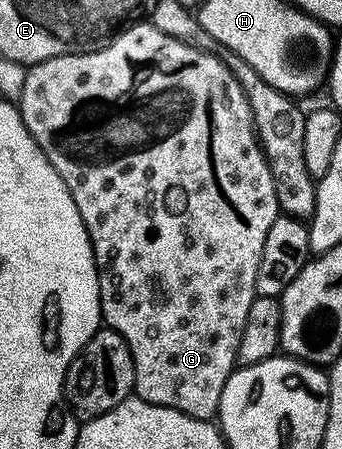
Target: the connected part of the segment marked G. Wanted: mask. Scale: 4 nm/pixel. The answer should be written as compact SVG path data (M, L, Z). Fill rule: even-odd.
M143 20L116 34L99 50L88 54L57 56L30 67L17 105L25 128L41 152L45 152L49 164L53 164L65 188L69 188L69 196L73 196L77 212L81 212L81 220L95 253L99 312L106 329L118 332L129 348L135 373L134 397L154 406L173 408L190 418L214 419L219 413L221 392L237 366L237 348L241 344L245 316L249 316L249 304L253 304L257 297L255 281L257 264L261 264L261 248L265 248L269 227L281 213L277 193L274 192L275 181L259 146L259 137L255 135L255 118L241 84L237 84L233 72L225 68L220 55L189 48L189 44L181 44L181 40L165 36L165 32L157 32L150 21Z

